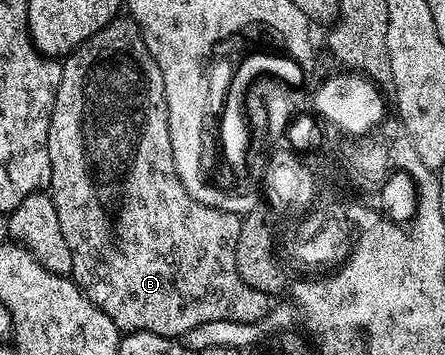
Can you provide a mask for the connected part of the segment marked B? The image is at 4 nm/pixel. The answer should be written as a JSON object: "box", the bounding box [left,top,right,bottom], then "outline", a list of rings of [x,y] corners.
{"box":[48,16,269,339],"outline":[[[130,16],[113,18],[110,24],[94,32],[94,36],[90,36],[63,59],[62,80],[58,84],[58,92],[50,116],[48,151],[52,169],[50,193],[54,200],[54,208],[58,208],[58,224],[62,224],[62,236],[66,236],[66,244],[70,244],[72,257],[70,277],[99,310],[106,312],[106,316],[114,320],[114,324],[120,331],[154,332],[158,336],[179,339],[186,332],[190,332],[190,328],[198,328],[198,324],[206,324],[206,320],[257,322],[268,315],[269,295],[258,292],[258,288],[250,288],[250,284],[246,284],[246,280],[238,276],[236,249],[238,240],[242,236],[241,215],[222,212],[218,208],[194,200],[194,196],[186,192],[186,188],[182,186],[182,180],[178,178],[178,172],[174,168],[174,151],[170,148],[168,105],[162,84],[162,72],[154,56],[150,56],[150,48],[146,48],[144,33]]]}

